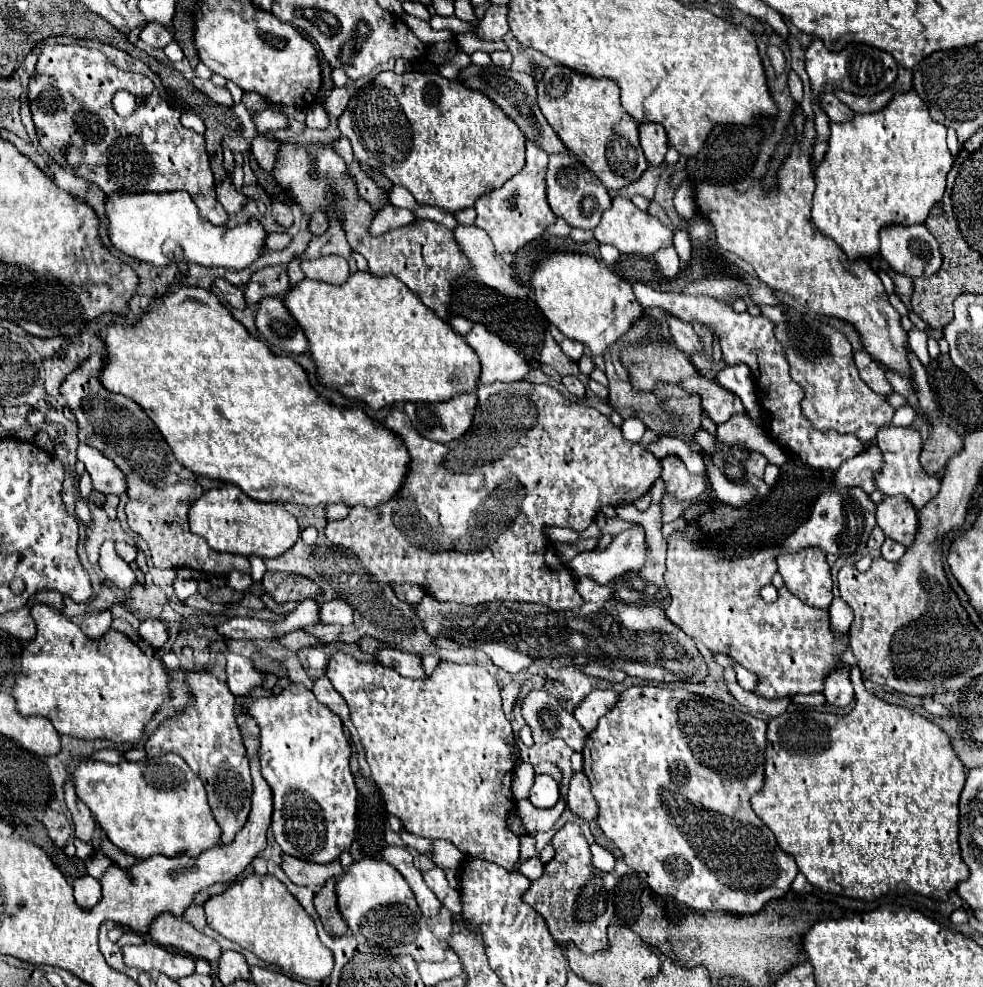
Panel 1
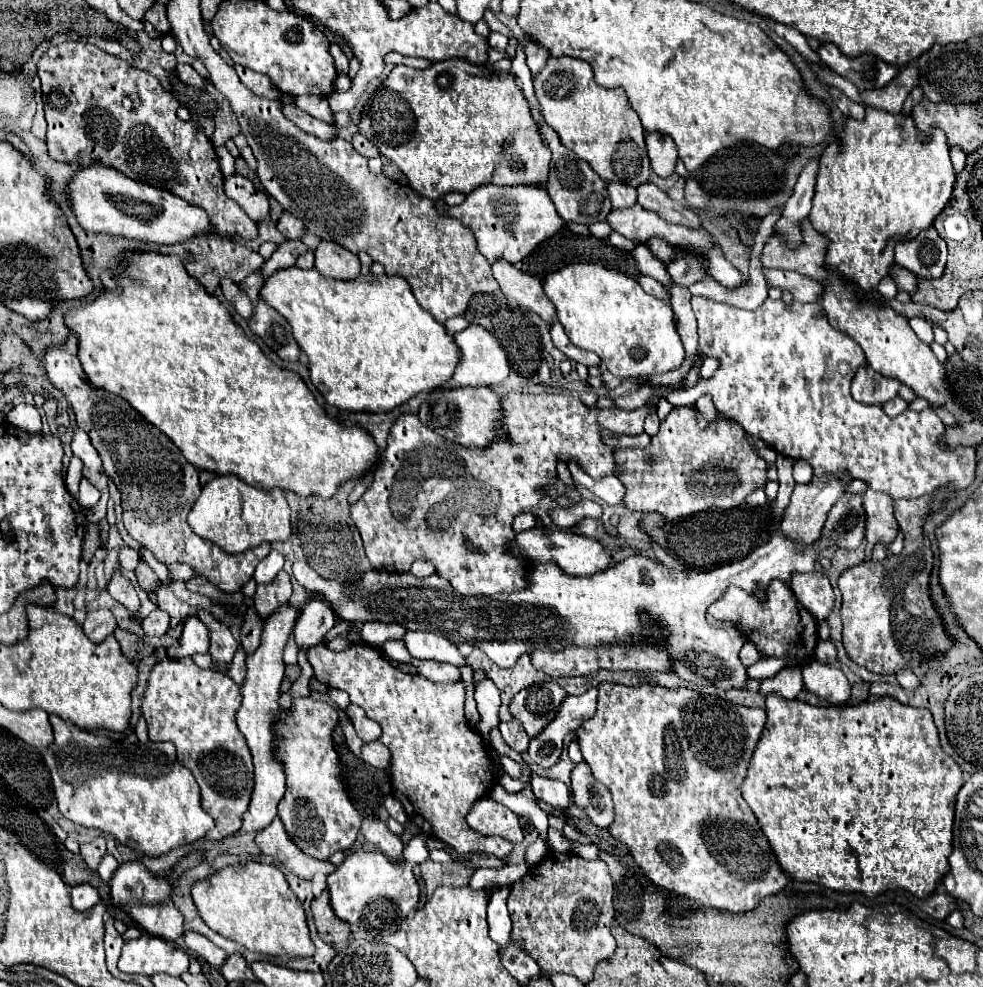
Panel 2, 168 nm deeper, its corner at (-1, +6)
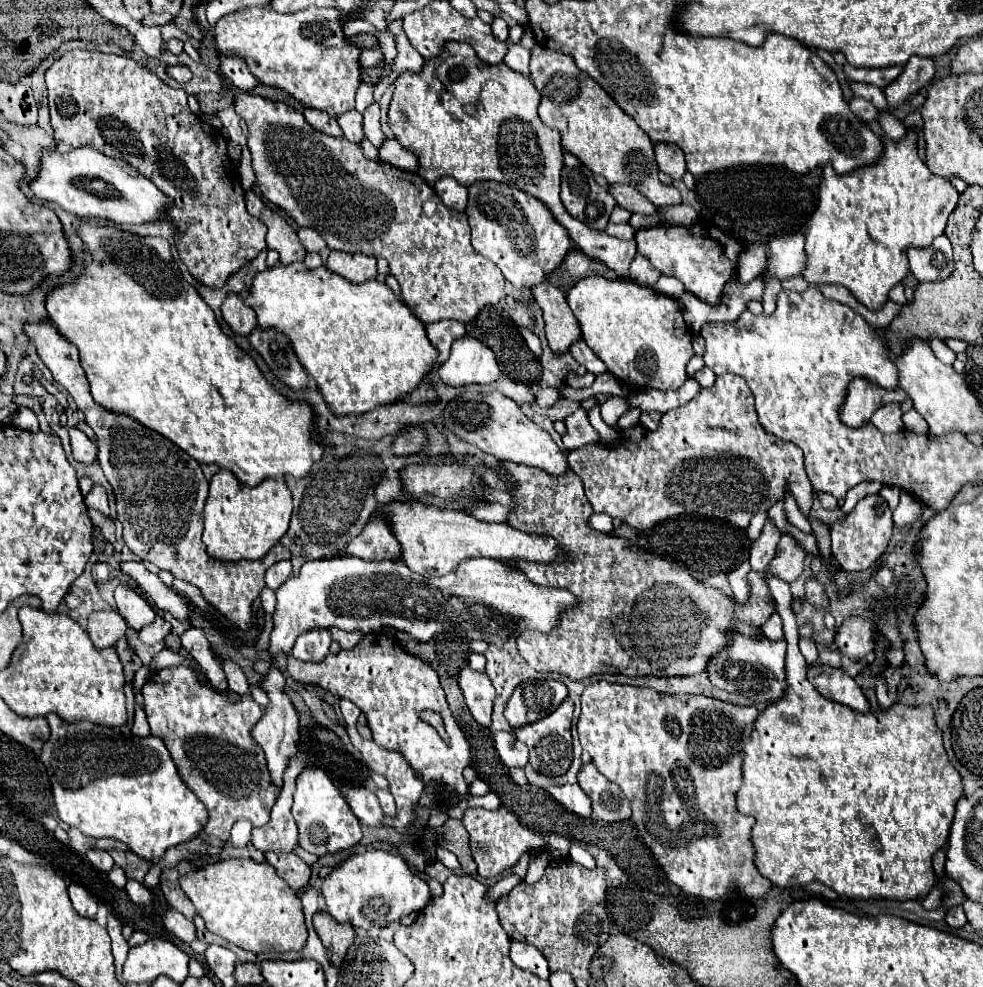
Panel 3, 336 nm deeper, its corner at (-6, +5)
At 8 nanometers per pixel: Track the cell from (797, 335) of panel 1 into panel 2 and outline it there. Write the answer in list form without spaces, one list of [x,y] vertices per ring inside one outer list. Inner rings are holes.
[[[896,397],[896,399],[892,399],[892,401],[888,401],[888,403],[884,403],[884,413],[888,415],[888,417],[896,417],[896,415],[900,415],[900,413],[904,413],[906,411],[906,407],[908,407],[908,403],[904,401],[904,399],[900,399],[900,397]]]

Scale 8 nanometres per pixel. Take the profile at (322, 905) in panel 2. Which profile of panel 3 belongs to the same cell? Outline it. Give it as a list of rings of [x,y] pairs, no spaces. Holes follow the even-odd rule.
[[[317,912],[313,916],[313,926],[323,946],[331,952],[331,962],[339,966],[347,954],[347,948],[353,944],[355,928],[351,924],[339,924],[333,916],[329,916],[329,912]]]

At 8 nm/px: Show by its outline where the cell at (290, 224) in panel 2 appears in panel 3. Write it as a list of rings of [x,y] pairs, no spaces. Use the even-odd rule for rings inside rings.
[[[299,228],[297,236],[299,236],[299,240],[301,240],[301,244],[303,244],[303,248],[307,252],[319,252],[319,250],[323,250],[327,246],[325,240],[311,228]]]

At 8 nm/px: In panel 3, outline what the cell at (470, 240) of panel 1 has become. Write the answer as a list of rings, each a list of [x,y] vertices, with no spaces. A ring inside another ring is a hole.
[[[549,282],[535,284],[531,288],[533,300],[543,310],[545,334],[553,352],[567,352],[567,344],[579,338],[579,322],[567,308],[565,292],[551,286]]]

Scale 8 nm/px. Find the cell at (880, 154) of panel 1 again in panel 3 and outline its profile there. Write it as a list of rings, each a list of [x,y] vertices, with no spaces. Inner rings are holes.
[[[907,128],[905,138],[901,140],[891,140],[887,136],[881,138],[883,154],[873,164],[861,166],[849,174],[837,174],[831,164],[823,168],[819,204],[809,218],[805,244],[809,260],[803,276],[809,284],[841,284],[867,308],[879,310],[887,302],[889,290],[909,272],[907,248],[925,248],[935,236],[943,234],[947,218],[957,206],[959,192],[947,178],[935,176],[925,166],[917,152],[917,140],[917,128]]]

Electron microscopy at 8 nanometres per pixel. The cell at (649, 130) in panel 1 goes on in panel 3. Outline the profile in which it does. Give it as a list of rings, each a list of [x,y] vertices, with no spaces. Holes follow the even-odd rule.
[[[655,144],[655,160],[661,172],[673,180],[681,180],[685,174],[685,156],[683,150],[675,144]]]

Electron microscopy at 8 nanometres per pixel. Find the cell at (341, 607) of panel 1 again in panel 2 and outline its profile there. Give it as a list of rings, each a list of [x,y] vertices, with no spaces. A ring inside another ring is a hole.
[[[312,599],[304,605],[302,615],[294,625],[294,639],[298,649],[310,649],[324,641],[324,635],[336,625],[336,615],[324,601]]]

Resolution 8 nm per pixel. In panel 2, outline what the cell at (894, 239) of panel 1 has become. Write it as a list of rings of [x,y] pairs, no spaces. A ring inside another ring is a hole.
[[[930,227],[916,239],[900,241],[896,245],[896,263],[916,273],[916,277],[938,279],[942,277],[946,265],[946,243],[936,229]]]

